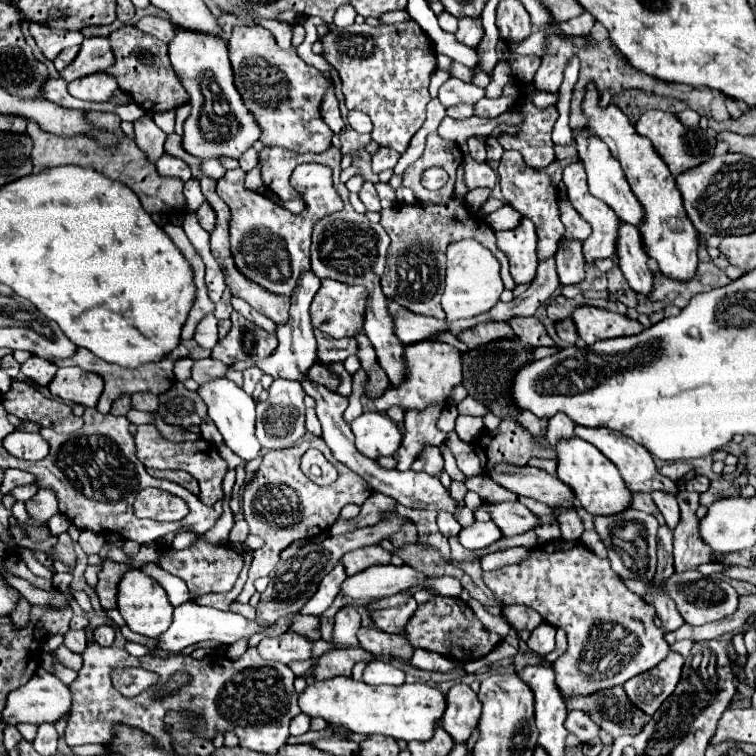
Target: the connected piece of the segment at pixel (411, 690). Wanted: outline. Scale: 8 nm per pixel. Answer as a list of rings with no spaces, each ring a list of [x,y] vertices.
[[[334,676],[328,680],[312,680],[298,698],[298,706],[312,718],[324,718],[328,724],[344,726],[358,734],[382,734],[396,740],[426,740],[440,722],[446,698],[438,688],[426,684],[370,686],[352,678]]]

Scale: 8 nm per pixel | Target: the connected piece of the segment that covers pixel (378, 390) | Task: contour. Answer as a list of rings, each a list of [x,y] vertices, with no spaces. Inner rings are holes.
[[[362,356],[362,368],[366,370],[366,374],[368,374],[368,378],[370,378],[368,388],[366,388],[366,394],[368,394],[370,398],[376,398],[378,394],[382,394],[382,392],[386,390],[386,386],[388,386],[388,376],[386,376],[386,372],[378,366],[376,356],[374,356],[374,358],[372,358],[372,356]]]

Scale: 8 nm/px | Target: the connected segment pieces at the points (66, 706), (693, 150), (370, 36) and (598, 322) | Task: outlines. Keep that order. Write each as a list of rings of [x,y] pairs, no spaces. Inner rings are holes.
[[[38,668],[34,672],[34,678],[30,678],[22,688],[14,690],[8,700],[6,706],[2,710],[2,722],[6,724],[22,724],[22,722],[30,722],[30,724],[44,724],[44,722],[56,722],[62,714],[66,714],[70,710],[72,704],[72,696],[70,690],[64,682],[60,682],[54,674],[50,674],[44,668]]]
[[[662,110],[644,112],[636,124],[636,132],[652,142],[654,150],[660,154],[660,158],[666,162],[666,166],[674,176],[706,162],[714,154],[714,146],[716,146],[716,138],[710,138],[702,128],[686,128],[680,124],[680,120],[674,114]]]
[[[408,20],[408,22],[398,22],[394,26],[348,26],[348,28],[334,28],[330,30],[324,38],[322,38],[322,46],[324,46],[324,58],[338,70],[340,78],[342,78],[342,92],[346,96],[346,102],[350,102],[350,110],[360,110],[364,114],[370,116],[374,128],[372,128],[372,140],[376,140],[380,146],[386,146],[386,148],[392,148],[396,150],[398,154],[404,154],[406,148],[408,148],[408,142],[410,138],[416,134],[416,130],[424,124],[426,120],[426,104],[430,102],[430,92],[428,92],[428,82],[430,82],[430,76],[432,72],[436,70],[436,56],[434,56],[434,50],[432,50],[430,41],[424,30],[416,24],[416,20]]]
[[[578,306],[572,312],[572,320],[578,328],[578,336],[586,344],[594,344],[604,338],[632,336],[642,330],[638,320],[632,320],[626,314],[618,314],[594,306]]]

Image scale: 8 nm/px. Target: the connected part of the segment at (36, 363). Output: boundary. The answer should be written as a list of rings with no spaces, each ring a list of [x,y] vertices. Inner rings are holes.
[[[32,356],[32,358],[28,358],[28,360],[22,364],[22,374],[24,374],[28,380],[40,384],[40,386],[48,386],[48,382],[50,382],[50,380],[54,378],[54,374],[56,374],[56,366],[54,366],[52,362],[48,362],[48,360],[42,360],[42,358],[38,358],[38,356]]]

